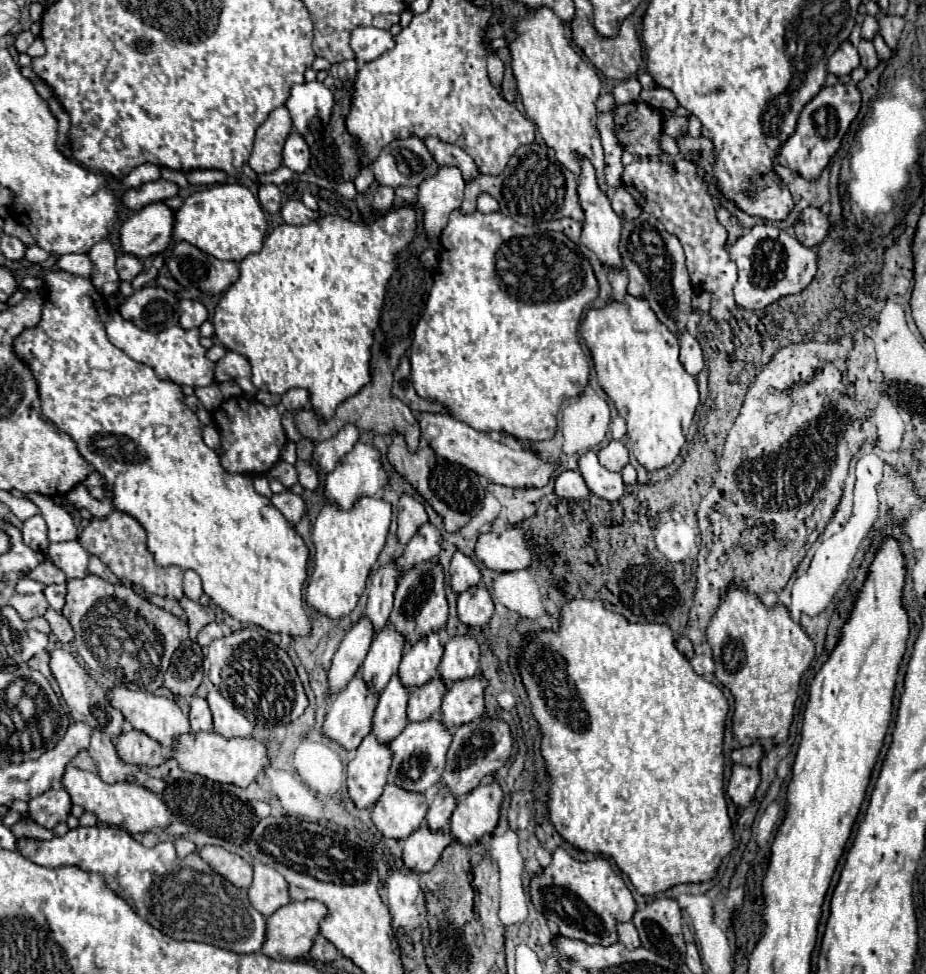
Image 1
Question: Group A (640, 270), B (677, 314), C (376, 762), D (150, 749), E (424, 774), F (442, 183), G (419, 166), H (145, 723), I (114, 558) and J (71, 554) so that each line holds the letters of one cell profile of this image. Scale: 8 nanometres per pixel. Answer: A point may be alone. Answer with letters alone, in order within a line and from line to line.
A B
C
D
E
F
G
H
I
J

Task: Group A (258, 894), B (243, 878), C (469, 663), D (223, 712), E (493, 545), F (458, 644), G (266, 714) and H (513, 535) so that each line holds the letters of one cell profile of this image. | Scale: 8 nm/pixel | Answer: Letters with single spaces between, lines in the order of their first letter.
A
B
C F
D
E H
G

